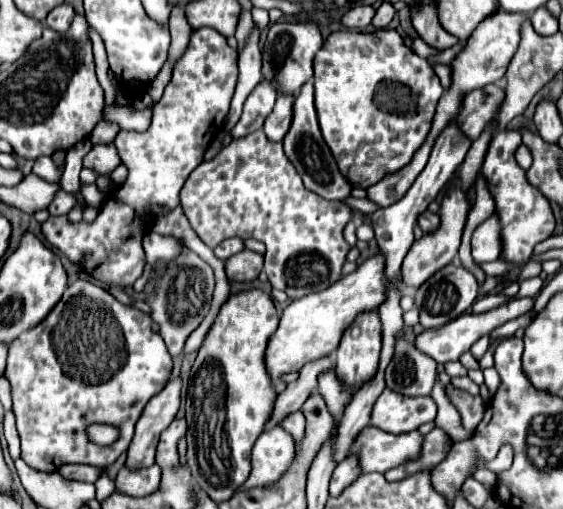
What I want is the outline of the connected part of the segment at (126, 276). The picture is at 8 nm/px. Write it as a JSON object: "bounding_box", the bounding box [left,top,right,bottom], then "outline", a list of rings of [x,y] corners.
{"bounding_box":[43,27,239,305],"outline":[[[209,27],[193,31],[189,47],[175,61],[173,79],[153,109],[151,127],[145,133],[119,131],[113,141],[123,165],[129,169],[127,181],[111,193],[111,201],[101,207],[93,223],[65,221],[61,227],[61,217],[49,217],[43,223],[45,239],[63,251],[71,263],[107,283],[109,293],[125,305],[131,305],[133,299],[121,287],[133,285],[143,273],[145,253],[141,251],[141,239],[153,221],[147,207],[151,203],[169,209],[179,205],[179,191],[185,179],[201,163],[207,145],[225,125],[225,115],[237,87],[237,59],[239,53],[217,31]]]}

